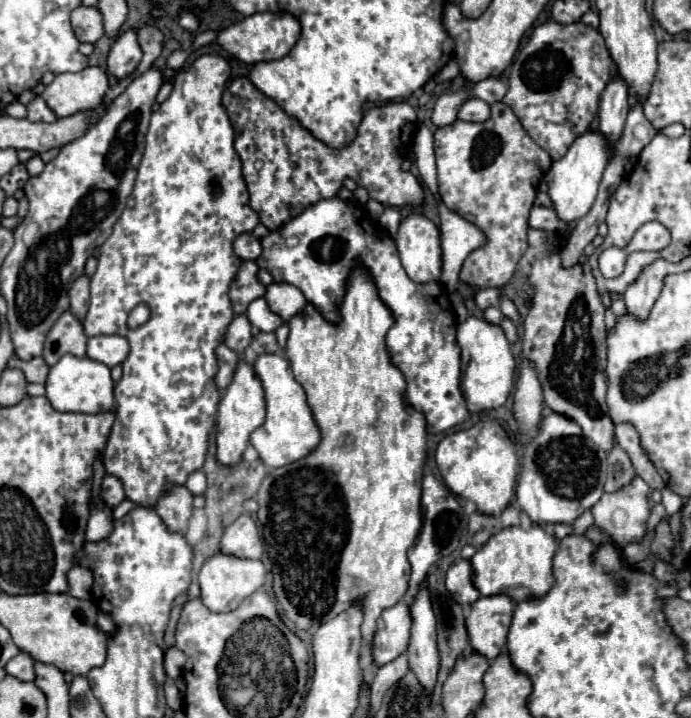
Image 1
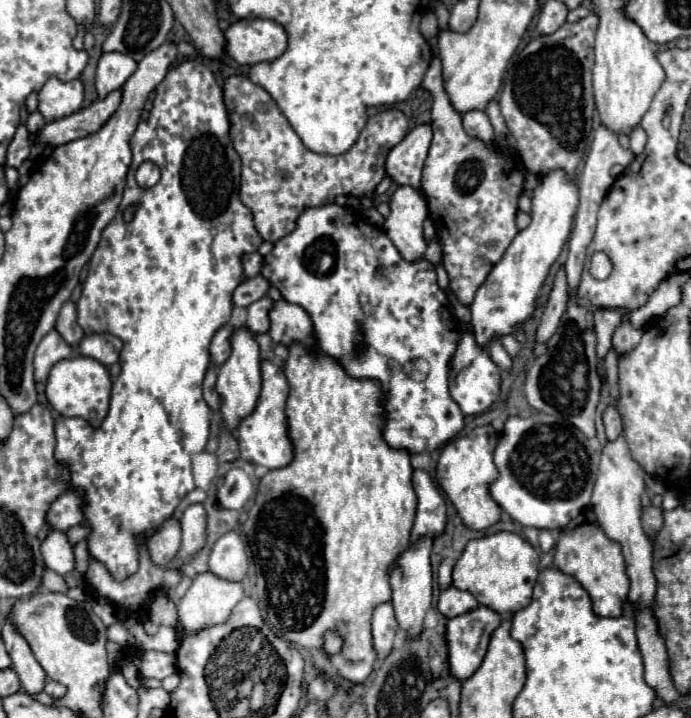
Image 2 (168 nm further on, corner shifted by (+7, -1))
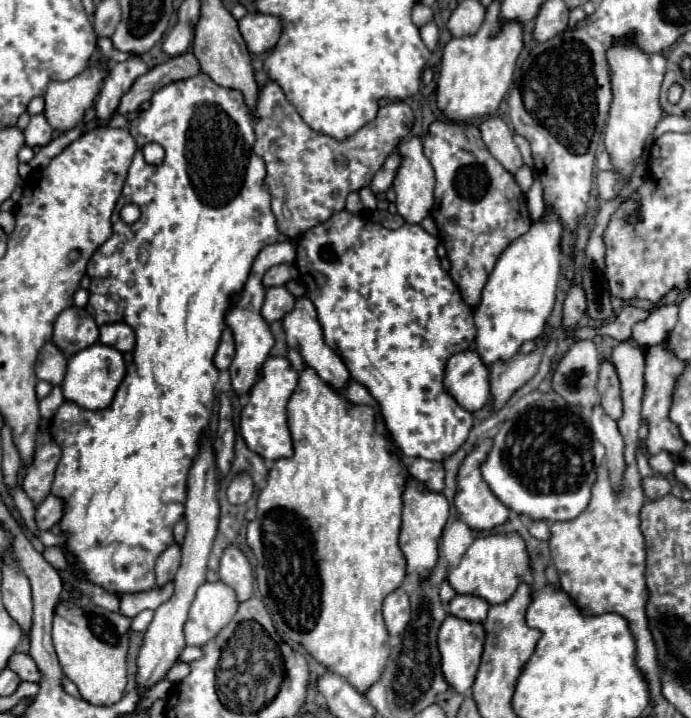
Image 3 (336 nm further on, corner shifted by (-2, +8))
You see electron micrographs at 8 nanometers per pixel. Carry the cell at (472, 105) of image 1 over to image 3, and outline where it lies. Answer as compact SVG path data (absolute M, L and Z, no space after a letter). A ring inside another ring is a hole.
M488 117L480 121L480 133L488 151L496 157L496 161L504 165L504 169L516 173L524 165L520 149L516 149L512 131L500 117Z

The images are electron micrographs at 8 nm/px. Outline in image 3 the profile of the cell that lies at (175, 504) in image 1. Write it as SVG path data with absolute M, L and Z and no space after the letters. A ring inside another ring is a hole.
M172 543L156 561L156 589L162 589L168 581L174 581L180 567L180 545Z

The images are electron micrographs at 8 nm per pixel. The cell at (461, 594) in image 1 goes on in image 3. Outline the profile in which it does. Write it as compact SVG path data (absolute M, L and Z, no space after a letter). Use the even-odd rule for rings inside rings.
M456 595L450 603L448 603L448 611L454 617L460 617L464 621L472 621L472 623L484 623L486 615L488 615L488 603L480 597L472 597L472 595Z

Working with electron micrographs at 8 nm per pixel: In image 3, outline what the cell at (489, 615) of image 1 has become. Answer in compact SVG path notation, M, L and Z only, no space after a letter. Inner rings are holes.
M448 615L438 631L438 651L440 651L440 663L442 663L442 673L444 679L448 681L448 685L452 685L452 689L460 695L468 693L478 665L480 665L480 655L482 655L482 647L484 647L484 627L480 623L470 623L470 621L462 621L454 615Z

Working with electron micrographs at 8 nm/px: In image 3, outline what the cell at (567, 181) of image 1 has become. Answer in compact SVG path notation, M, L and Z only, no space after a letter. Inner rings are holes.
M556 215L542 217L540 221L532 223L530 231L522 237L518 237L498 259L484 291L482 291L482 301L478 309L474 311L474 321L476 321L476 353L480 355L482 363L490 367L496 361L508 361L514 355L518 355L520 345L526 341L534 341L544 333L544 325L552 313L554 301L556 301L556 285L560 277L560 237L562 237L562 227Z

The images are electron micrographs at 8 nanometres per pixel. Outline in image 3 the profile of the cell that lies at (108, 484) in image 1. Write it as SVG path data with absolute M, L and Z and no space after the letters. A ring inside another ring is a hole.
M48 495L36 507L36 513L34 513L34 521L36 521L38 529L42 529L42 531L52 529L52 525L56 525L62 519L62 509L64 509L64 501L54 495Z

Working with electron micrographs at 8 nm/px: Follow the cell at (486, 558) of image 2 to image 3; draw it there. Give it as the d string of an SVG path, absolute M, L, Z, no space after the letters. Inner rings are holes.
M488 535L488 537L476 537L474 543L468 547L464 557L456 567L448 571L448 583L450 587L460 595L476 595L484 597L490 605L504 603L512 597L516 587L526 581L532 583L532 571L528 565L528 553L524 547L524 541L520 535Z

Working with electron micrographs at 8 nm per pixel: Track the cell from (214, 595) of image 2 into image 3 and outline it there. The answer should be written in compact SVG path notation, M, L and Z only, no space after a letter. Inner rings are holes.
M222 581L200 585L184 625L186 645L206 645L232 621L236 609L236 593L228 585Z

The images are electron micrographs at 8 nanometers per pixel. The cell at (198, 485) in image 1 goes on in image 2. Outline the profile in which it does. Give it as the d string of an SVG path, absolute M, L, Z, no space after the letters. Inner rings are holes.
M201 488L191 490L191 492L189 492L181 502L179 502L179 506L175 508L175 514L173 514L173 516L175 516L175 518L179 518L187 506L191 506L191 504L201 504L205 498L207 498L207 494L205 494Z

